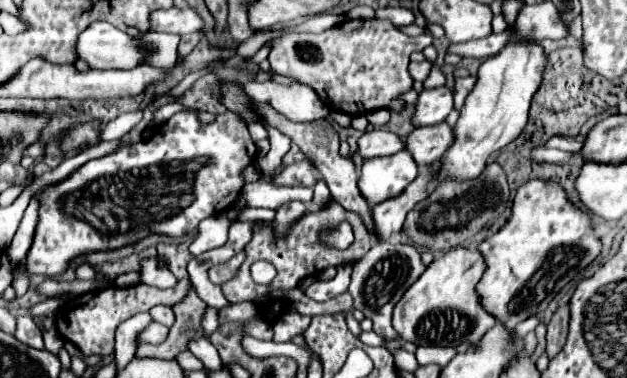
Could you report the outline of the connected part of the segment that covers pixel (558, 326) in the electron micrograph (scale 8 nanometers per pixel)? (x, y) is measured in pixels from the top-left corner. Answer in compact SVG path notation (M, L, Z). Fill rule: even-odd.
M561 305L561 307L557 307L557 311L553 313L553 317L547 325L547 355L549 355L549 359L553 355L557 355L561 351L561 347L565 345L567 325L569 325L569 305Z

